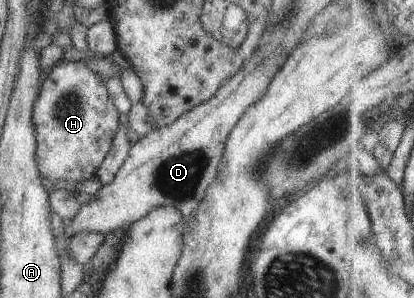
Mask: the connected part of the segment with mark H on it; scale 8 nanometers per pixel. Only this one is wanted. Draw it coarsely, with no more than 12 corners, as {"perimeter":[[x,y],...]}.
{"perimeter":[[54,62],[31,110],[39,174],[93,178],[119,115],[87,64]]}

